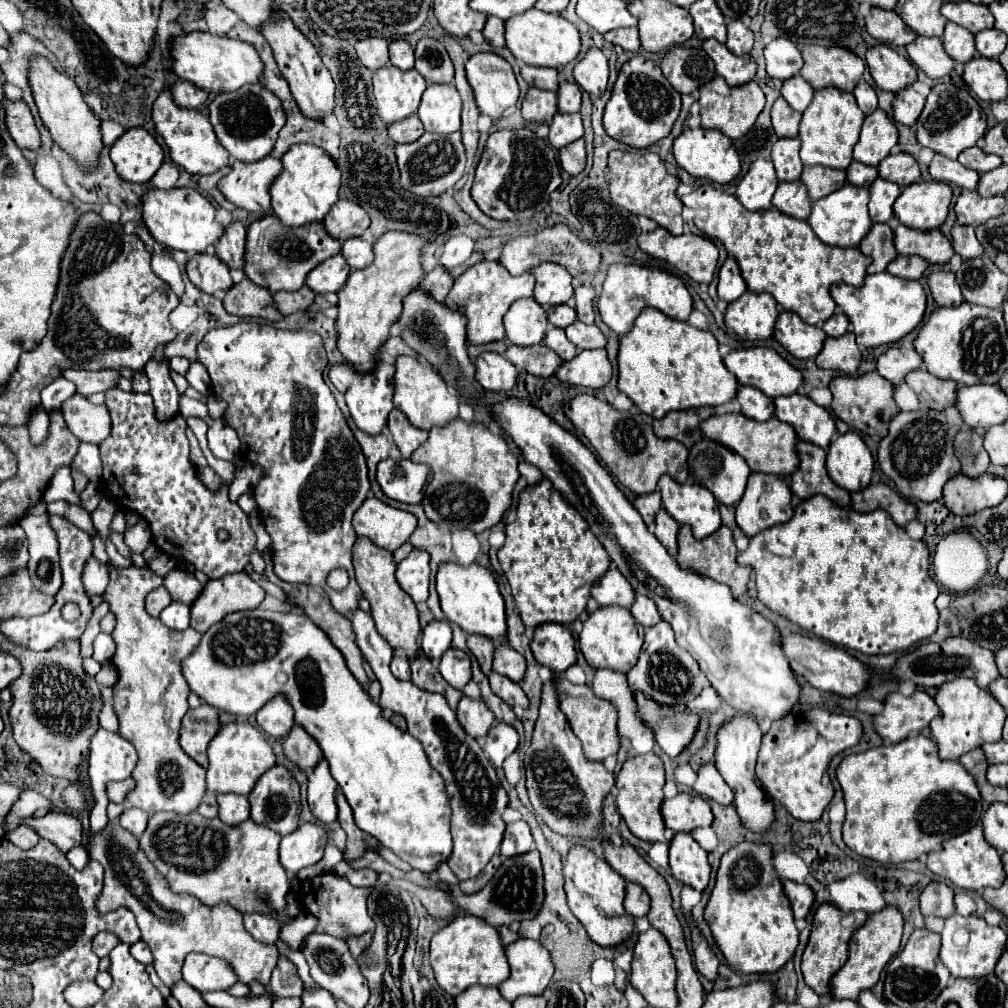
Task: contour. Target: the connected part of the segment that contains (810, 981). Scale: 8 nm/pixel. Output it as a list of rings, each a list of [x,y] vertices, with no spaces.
[[[822,904],[812,922],[812,934],[808,946],[802,954],[802,976],[806,986],[810,986],[818,996],[830,998],[830,978],[846,964],[848,960],[848,940],[854,934],[854,928],[860,928],[866,920],[866,912],[842,912],[832,904]]]

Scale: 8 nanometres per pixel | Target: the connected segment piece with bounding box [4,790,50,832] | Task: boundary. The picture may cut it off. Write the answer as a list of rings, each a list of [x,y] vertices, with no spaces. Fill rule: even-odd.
[[[26,790],[20,800],[12,806],[12,812],[8,814],[8,824],[4,826],[4,832],[10,832],[14,828],[20,826],[20,820],[26,818],[26,816],[32,816],[38,808],[48,808],[50,810],[50,802],[40,796],[38,792],[32,792],[32,790]]]

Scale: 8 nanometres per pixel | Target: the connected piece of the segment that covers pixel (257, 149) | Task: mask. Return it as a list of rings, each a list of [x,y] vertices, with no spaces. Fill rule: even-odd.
[[[248,84],[230,94],[218,94],[210,104],[210,122],[216,128],[220,144],[242,162],[256,162],[266,158],[278,138],[278,132],[286,124],[282,102],[266,90],[262,84]]]

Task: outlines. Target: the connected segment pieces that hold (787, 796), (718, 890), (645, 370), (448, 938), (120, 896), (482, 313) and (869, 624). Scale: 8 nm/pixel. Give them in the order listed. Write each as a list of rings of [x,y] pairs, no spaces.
[[[824,708],[790,714],[772,722],[772,728],[764,734],[756,762],[756,778],[768,798],[780,802],[788,814],[798,820],[818,820],[834,796],[834,788],[826,772],[828,762],[834,754],[856,746],[860,736],[862,724],[852,716],[834,714]]]
[[[744,840],[722,856],[722,864],[720,864],[720,870],[716,876],[716,886],[712,890],[708,906],[704,910],[704,918],[710,924],[716,944],[722,950],[726,962],[738,972],[744,972],[744,974],[776,972],[794,956],[800,932],[794,926],[790,902],[784,894],[782,882],[780,882],[774,866],[772,866],[772,846],[770,844],[756,844],[756,842]]]
[[[644,308],[632,330],[620,336],[618,390],[624,392],[642,414],[662,418],[672,410],[726,404],[734,398],[738,382],[726,370],[718,354],[718,342],[710,332],[696,330],[688,322],[672,320],[656,308]]]
[[[458,914],[448,926],[440,928],[432,936],[430,962],[440,988],[446,990],[450,996],[458,996],[474,984],[498,986],[510,976],[504,944],[500,940],[498,930],[486,924],[482,918],[470,914]]]
[[[108,822],[102,832],[88,834],[88,854],[104,868],[104,890],[98,898],[100,912],[110,912],[118,906],[126,906],[134,912],[142,940],[152,950],[154,970],[166,986],[178,982],[184,956],[190,952],[224,958],[242,984],[254,980],[264,986],[270,984],[270,974],[278,962],[276,946],[254,940],[244,928],[242,914],[228,904],[206,906],[194,896],[170,892],[166,880],[158,876],[154,864],[150,864],[142,848],[138,848],[138,838],[132,832],[126,832],[118,822]]]
[[[482,260],[454,280],[454,286],[446,296],[444,304],[466,316],[466,338],[470,344],[480,346],[504,338],[502,316],[508,312],[514,300],[532,296],[532,292],[534,292],[534,276],[530,272],[522,276],[510,276],[500,262]]]
[[[812,496],[800,502],[786,524],[752,536],[750,546],[738,554],[738,564],[754,568],[758,600],[772,612],[786,616],[818,638],[864,654],[902,652],[936,632],[938,610],[934,600],[940,590],[928,574],[928,560],[926,544],[912,540],[904,528],[894,524],[888,512],[858,514],[852,508],[834,504],[826,496]]]

